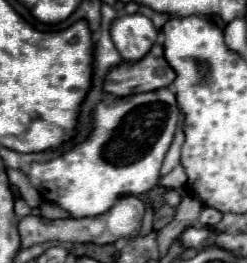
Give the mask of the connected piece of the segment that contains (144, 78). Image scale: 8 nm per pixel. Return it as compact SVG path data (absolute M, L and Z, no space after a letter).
M153 45L151 51L133 63L119 63L113 67L103 83L103 91L115 97L127 97L133 93L155 91L161 87L169 87L175 79L175 71L165 63L163 47Z

